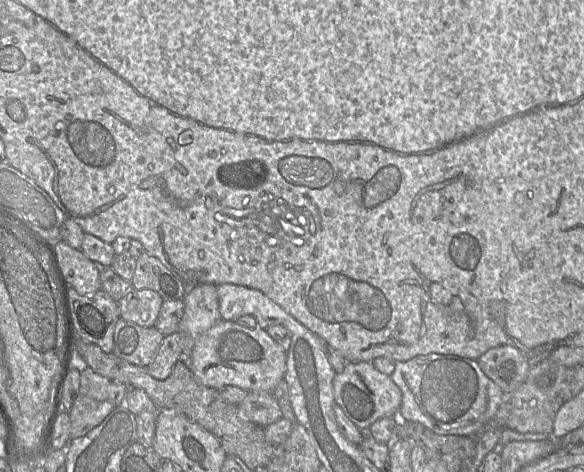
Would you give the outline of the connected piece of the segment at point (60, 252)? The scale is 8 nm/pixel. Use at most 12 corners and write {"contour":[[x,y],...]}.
{"contour":[[81,249],[55,250],[68,285],[81,295],[101,289],[100,272]]}

